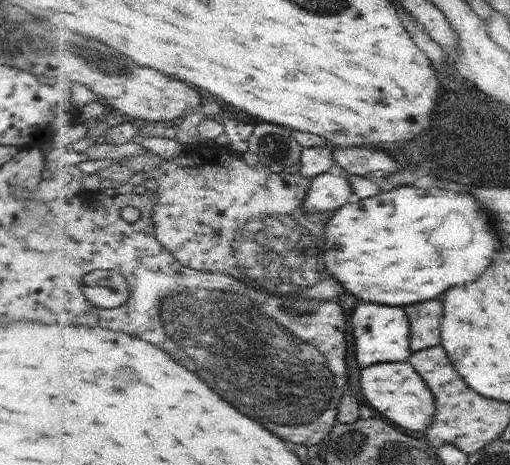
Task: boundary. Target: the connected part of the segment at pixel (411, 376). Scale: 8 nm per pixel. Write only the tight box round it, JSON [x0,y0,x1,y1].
[364,362,436,430]

